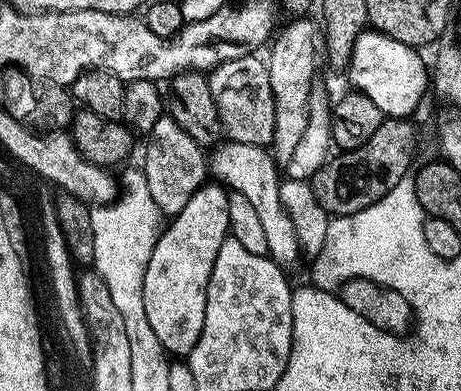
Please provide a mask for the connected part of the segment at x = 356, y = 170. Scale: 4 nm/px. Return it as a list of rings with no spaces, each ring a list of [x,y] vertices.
[[[387,118],[377,132],[360,148],[340,151],[315,171],[309,183],[317,202],[332,217],[352,216],[382,200],[408,175],[407,167],[415,160],[415,128],[407,118]]]

